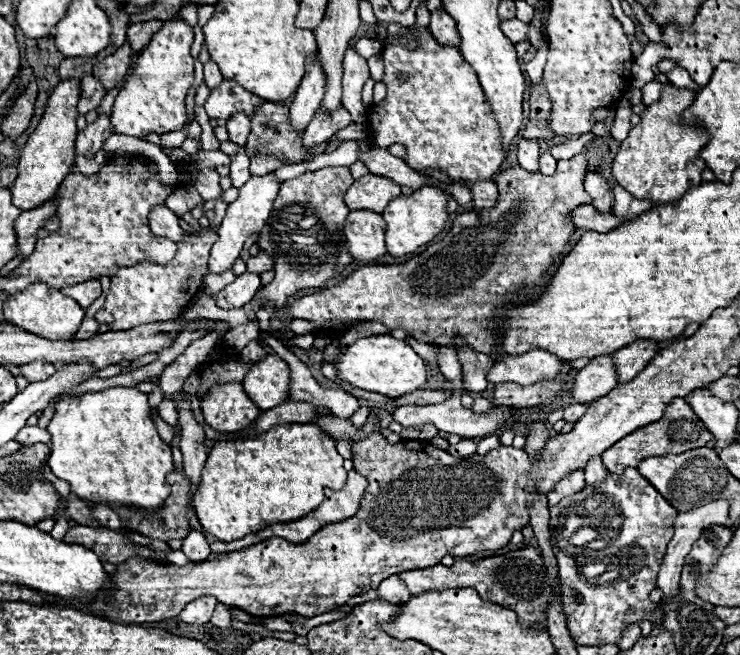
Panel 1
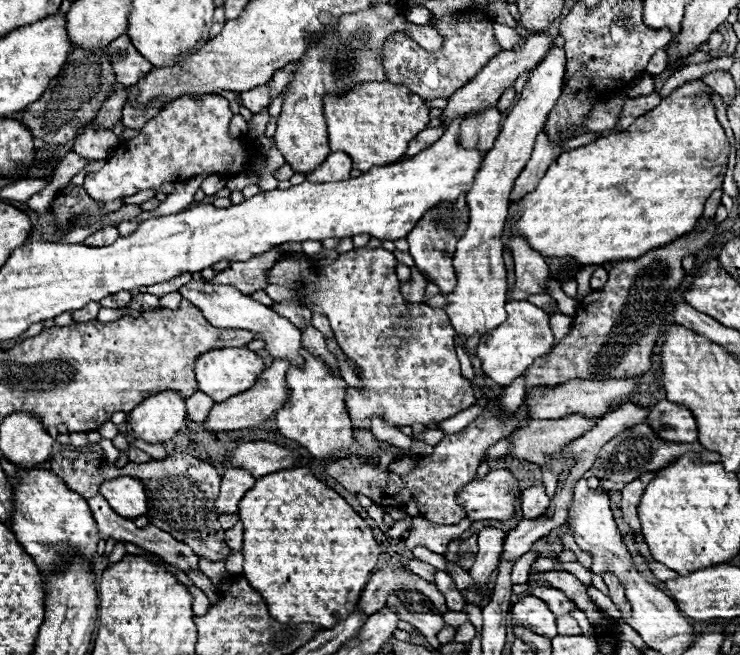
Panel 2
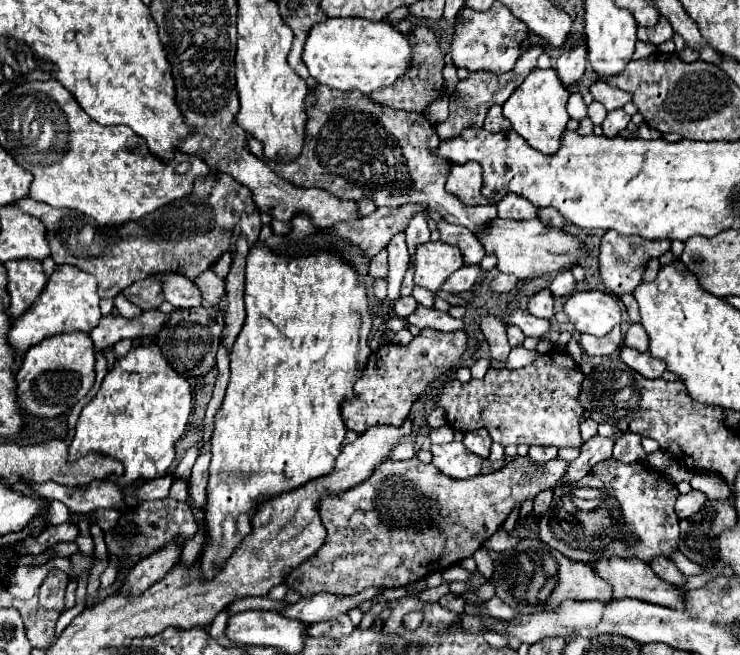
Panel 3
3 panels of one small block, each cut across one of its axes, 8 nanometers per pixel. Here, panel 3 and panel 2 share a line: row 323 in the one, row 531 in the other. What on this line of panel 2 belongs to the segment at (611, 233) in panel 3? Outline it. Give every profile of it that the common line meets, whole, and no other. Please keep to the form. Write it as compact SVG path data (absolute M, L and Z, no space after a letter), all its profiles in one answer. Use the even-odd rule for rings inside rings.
M646 472L642 476L638 476L636 480L628 482L624 488L622 488L622 514L624 514L624 520L626 524L630 526L632 532L638 532L640 530L640 522L638 522L638 516L636 516L636 508L638 508L638 502L640 502L640 496L644 492L644 488L648 486L648 482L654 478L654 472Z

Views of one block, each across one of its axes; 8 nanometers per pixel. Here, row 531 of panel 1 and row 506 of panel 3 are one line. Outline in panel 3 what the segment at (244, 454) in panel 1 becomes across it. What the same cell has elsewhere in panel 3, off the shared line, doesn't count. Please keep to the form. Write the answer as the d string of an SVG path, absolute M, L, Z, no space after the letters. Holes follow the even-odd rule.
M254 246L246 258L246 292L244 292L244 302L246 302L246 322L232 346L230 352L230 382L226 388L226 396L222 400L220 410L216 412L214 418L214 432L210 438L210 452L212 452L212 462L210 462L210 480L208 480L208 500L204 506L204 528L206 528L206 542L198 558L198 568L204 580L212 580L224 566L224 562L230 558L230 554L240 546L240 540L250 534L252 530L252 516L260 508L262 502L276 498L280 494L292 492L310 480L316 480L320 476L330 474L334 470L334 460L342 450L342 444L346 440L346 426L342 420L342 404L346 400L356 398L354 394L354 384L360 378L366 360L370 356L368 348L368 334L372 328L372 318L368 312L368 300L366 300L366 286L364 286L364 276L356 274L348 263L341 257L328 251L319 251L307 256L292 256L272 254L266 248Z

